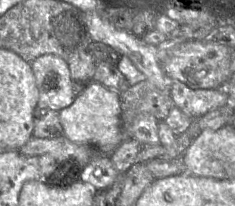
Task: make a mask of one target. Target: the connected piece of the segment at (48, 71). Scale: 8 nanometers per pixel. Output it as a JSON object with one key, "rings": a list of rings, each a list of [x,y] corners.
{"rings":[[[46,54],[31,63],[39,91],[39,108],[60,111],[70,106],[76,97],[68,63],[61,57]]]}

